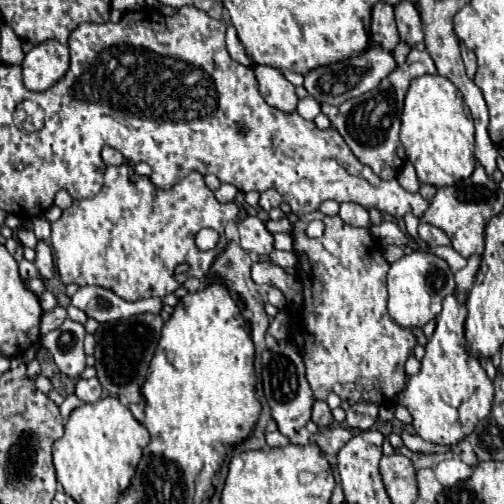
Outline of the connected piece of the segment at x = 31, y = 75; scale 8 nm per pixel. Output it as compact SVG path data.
M56 39L44 41L32 47L22 61L24 85L30 91L46 91L64 77L64 73L68 71L68 63L70 57L66 45L56 43Z

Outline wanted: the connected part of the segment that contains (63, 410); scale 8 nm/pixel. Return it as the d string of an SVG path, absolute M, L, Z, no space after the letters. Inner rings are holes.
M71 394L71 395L67 396L65 401L59 407L61 416L64 419L64 421L66 421L69 418L71 412L74 409L76 409L77 407L79 407L82 404L83 404L83 402L80 401L76 397L75 394Z

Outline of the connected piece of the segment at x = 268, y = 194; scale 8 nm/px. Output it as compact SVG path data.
M268 189L264 193L260 193L260 207L264 211L270 211L272 207L278 207L282 203L282 195L276 189Z

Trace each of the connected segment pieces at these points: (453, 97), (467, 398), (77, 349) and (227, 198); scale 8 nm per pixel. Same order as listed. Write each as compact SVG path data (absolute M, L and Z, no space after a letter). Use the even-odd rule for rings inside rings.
M422 75L410 83L410 89L408 89L406 101L404 101L404 111L402 111L400 141L406 149L408 161L416 169L420 183L428 183L434 187L448 187L452 183L458 183L460 179L468 179L476 167L472 115L468 111L468 105L464 103L460 91L456 89L456 85L440 75Z
M448 295L444 299L442 313L436 319L436 331L426 345L426 355L422 357L420 373L408 379L406 391L402 391L394 401L408 407L414 417L416 433L432 443L456 445L460 439L468 437L476 423L490 413L494 387L482 369L480 361L470 357L464 347L464 319L466 305L464 295Z
M64 321L62 327L56 331L50 331L42 337L42 345L52 353L56 365L62 373L68 377L80 377L80 373L86 369L86 355L84 355L84 325L76 321Z
M220 185L220 189L214 191L214 195L216 195L216 199L218 199L220 203L230 203L230 201L234 201L236 193L238 193L238 189L236 189L234 185Z

